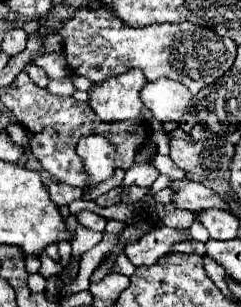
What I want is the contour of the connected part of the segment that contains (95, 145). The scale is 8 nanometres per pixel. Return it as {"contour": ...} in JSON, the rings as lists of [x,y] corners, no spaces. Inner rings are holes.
{"contour":[[[90,135],[86,139],[80,139],[78,143],[78,155],[86,163],[88,173],[88,185],[100,183],[114,173],[114,145],[106,143],[102,135]]]}

